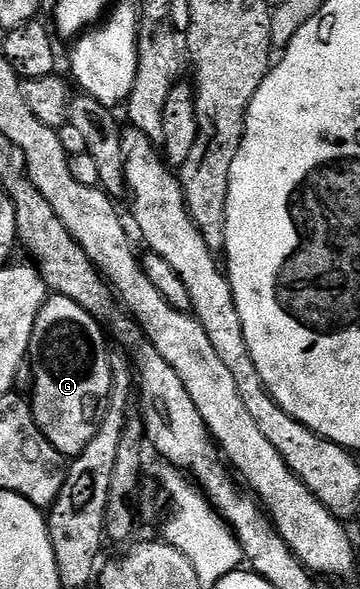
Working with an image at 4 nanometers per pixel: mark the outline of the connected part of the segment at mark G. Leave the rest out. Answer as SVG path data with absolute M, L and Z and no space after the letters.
M48 295L37 314L29 349L33 381L29 399L37 426L64 458L79 456L93 442L103 419L111 396L111 359L106 339L104 325L64 296Z

